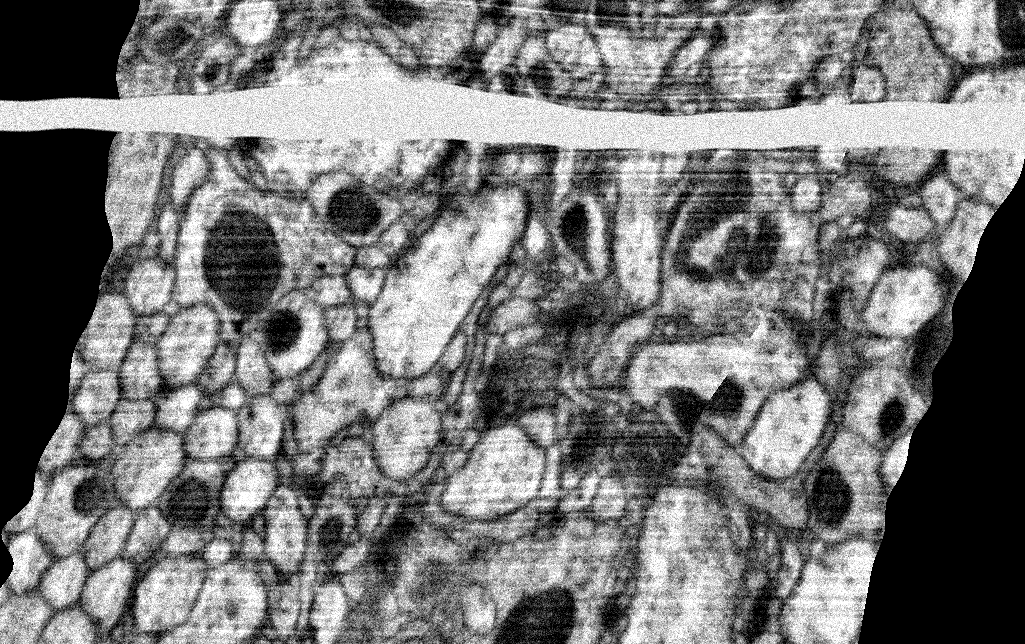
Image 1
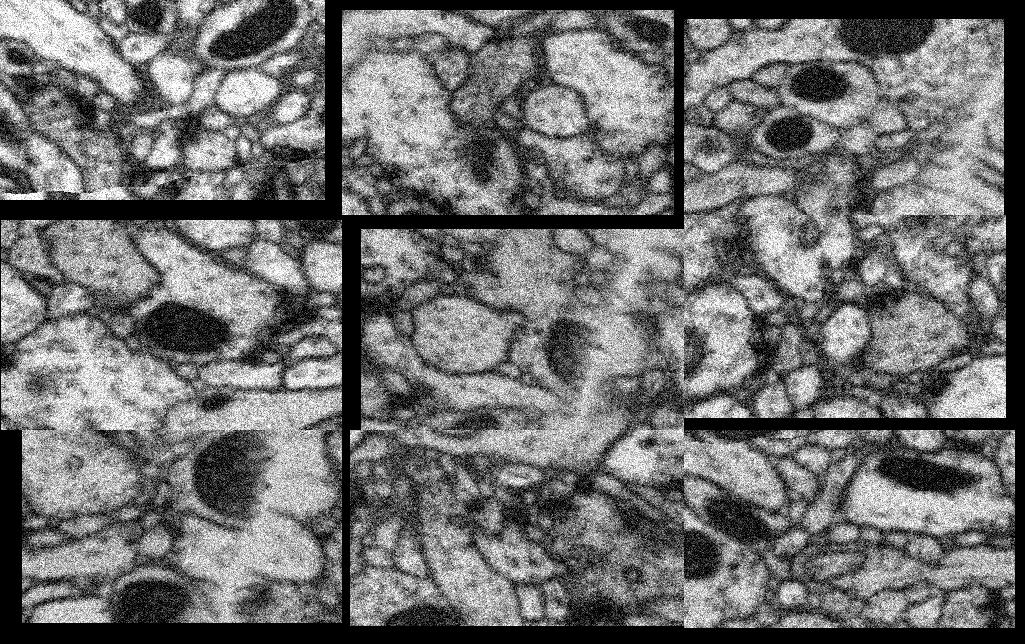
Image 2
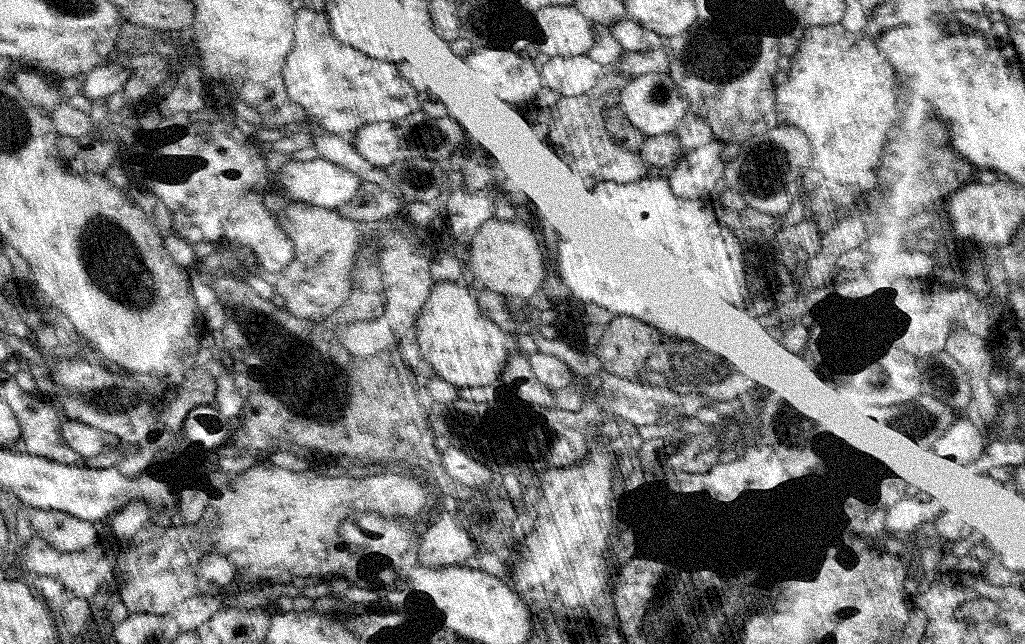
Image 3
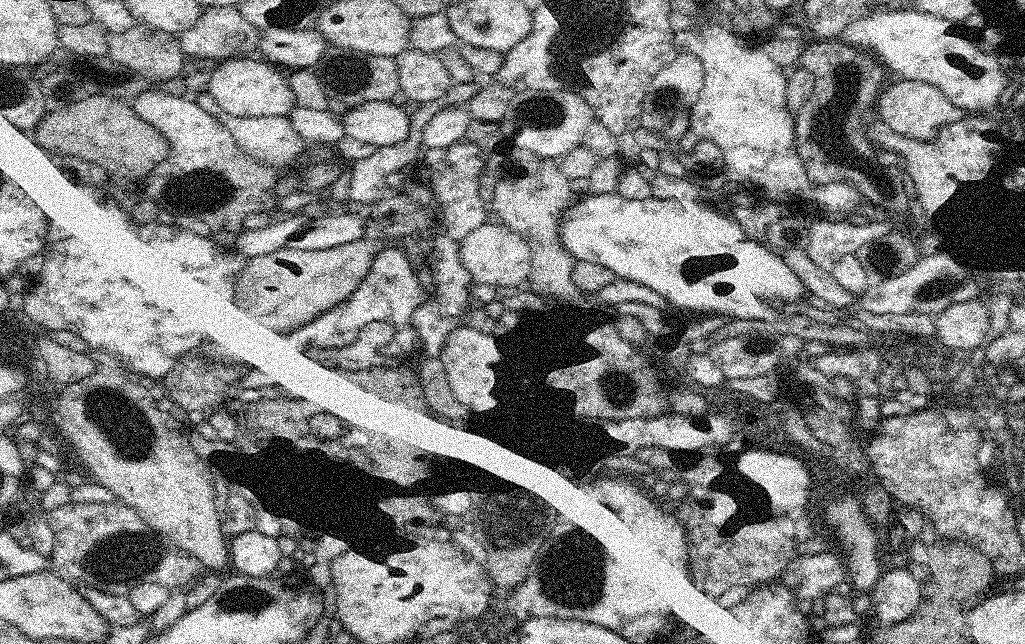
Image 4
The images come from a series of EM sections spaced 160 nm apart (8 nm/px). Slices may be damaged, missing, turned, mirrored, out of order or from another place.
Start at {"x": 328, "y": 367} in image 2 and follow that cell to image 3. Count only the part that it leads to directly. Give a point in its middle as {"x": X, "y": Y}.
{"x": 319, "y": 183}

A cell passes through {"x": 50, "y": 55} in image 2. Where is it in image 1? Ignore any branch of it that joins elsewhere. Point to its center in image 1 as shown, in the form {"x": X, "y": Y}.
{"x": 427, "y": 295}

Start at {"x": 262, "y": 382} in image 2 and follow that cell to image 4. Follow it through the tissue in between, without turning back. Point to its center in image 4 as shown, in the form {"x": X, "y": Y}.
{"x": 268, "y": 241}

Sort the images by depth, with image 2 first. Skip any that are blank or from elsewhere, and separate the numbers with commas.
2, 4, 1, 3

